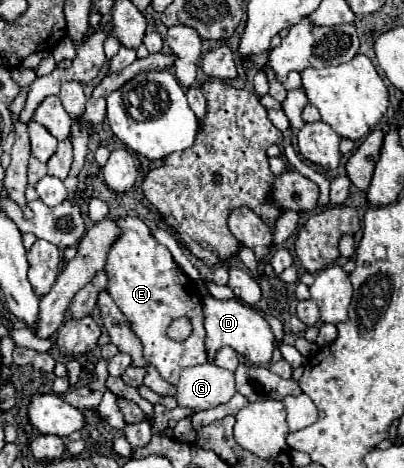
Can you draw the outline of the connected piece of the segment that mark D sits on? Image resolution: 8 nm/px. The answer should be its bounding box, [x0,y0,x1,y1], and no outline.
[203,295,275,365]

